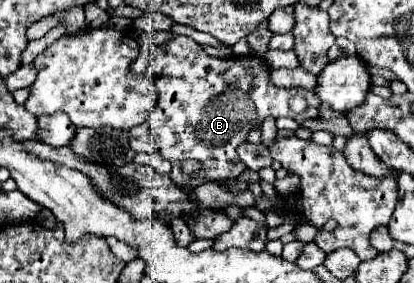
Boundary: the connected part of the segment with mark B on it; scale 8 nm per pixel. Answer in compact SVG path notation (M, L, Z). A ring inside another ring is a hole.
M174 36L164 44L154 44L150 50L150 60L146 66L144 76L148 80L152 80L152 84L158 88L158 106L156 110L148 116L148 120L140 126L134 126L130 130L130 146L136 152L146 152L146 154L162 154L166 160L170 160L172 164L172 182L180 188L186 186L198 186L204 180L232 180L238 178L246 166L242 160L238 160L236 156L236 148L240 144L246 142L246 134L252 128L262 126L264 118L274 116L288 116L292 120L296 120L300 126L304 120L316 118L318 116L318 106L320 100L316 100L316 96L312 96L312 92L308 90L308 110L302 114L294 114L288 106L288 98L292 94L296 94L296 90L282 90L276 88L270 80L270 68L268 64L264 64L264 60L256 58L256 56L244 56L244 58L210 58L206 56L204 48L194 42L188 36ZM186 158L196 158L204 162L204 174L200 172L196 178L184 174L180 170L180 162Z

